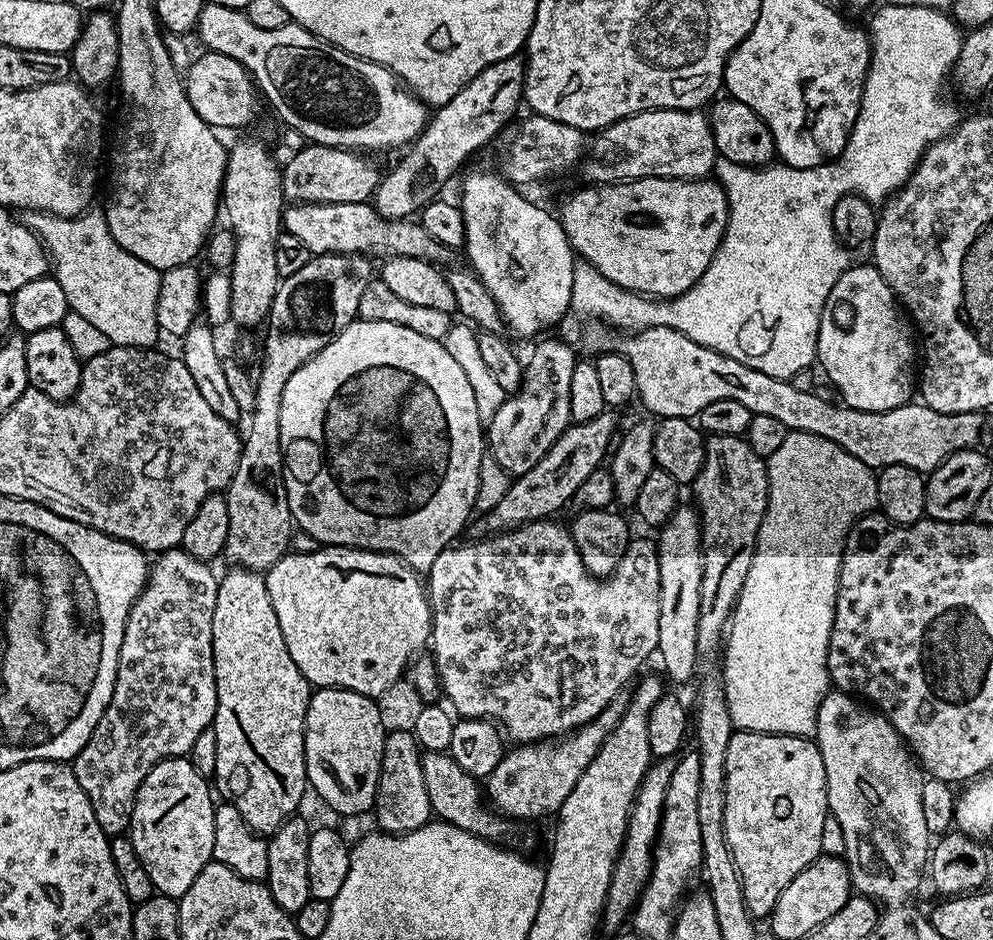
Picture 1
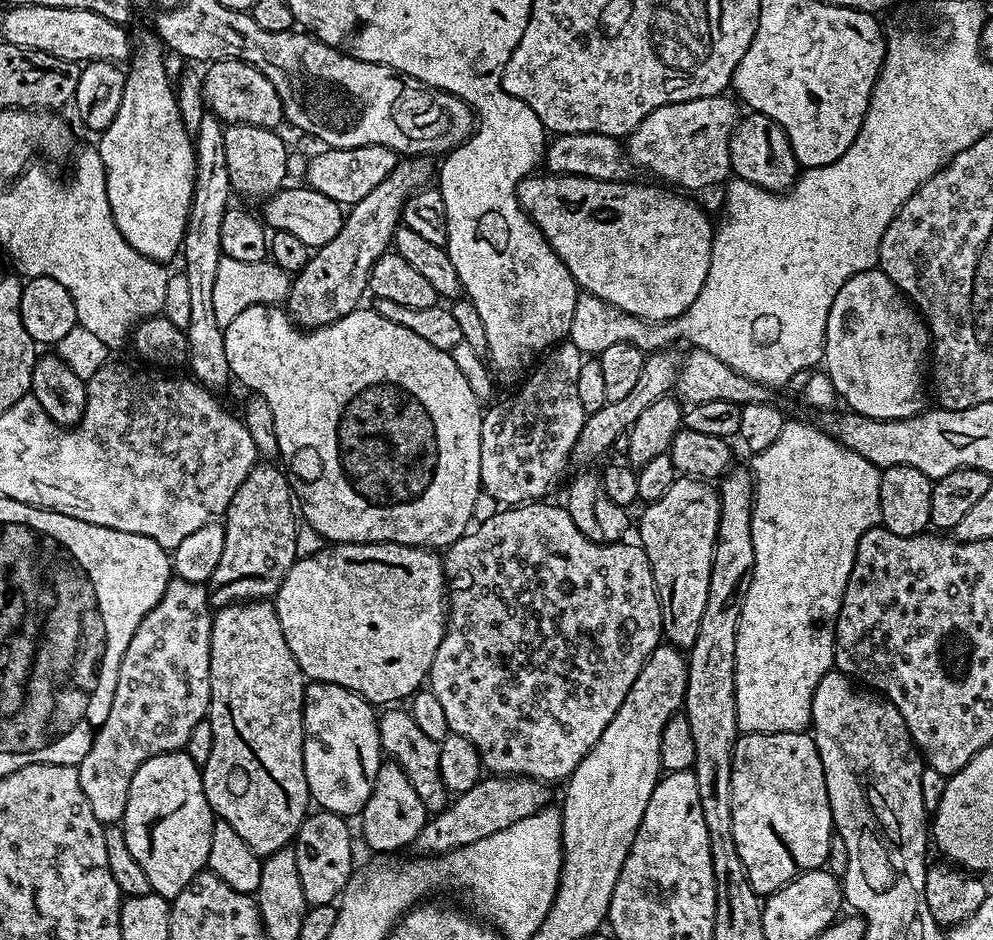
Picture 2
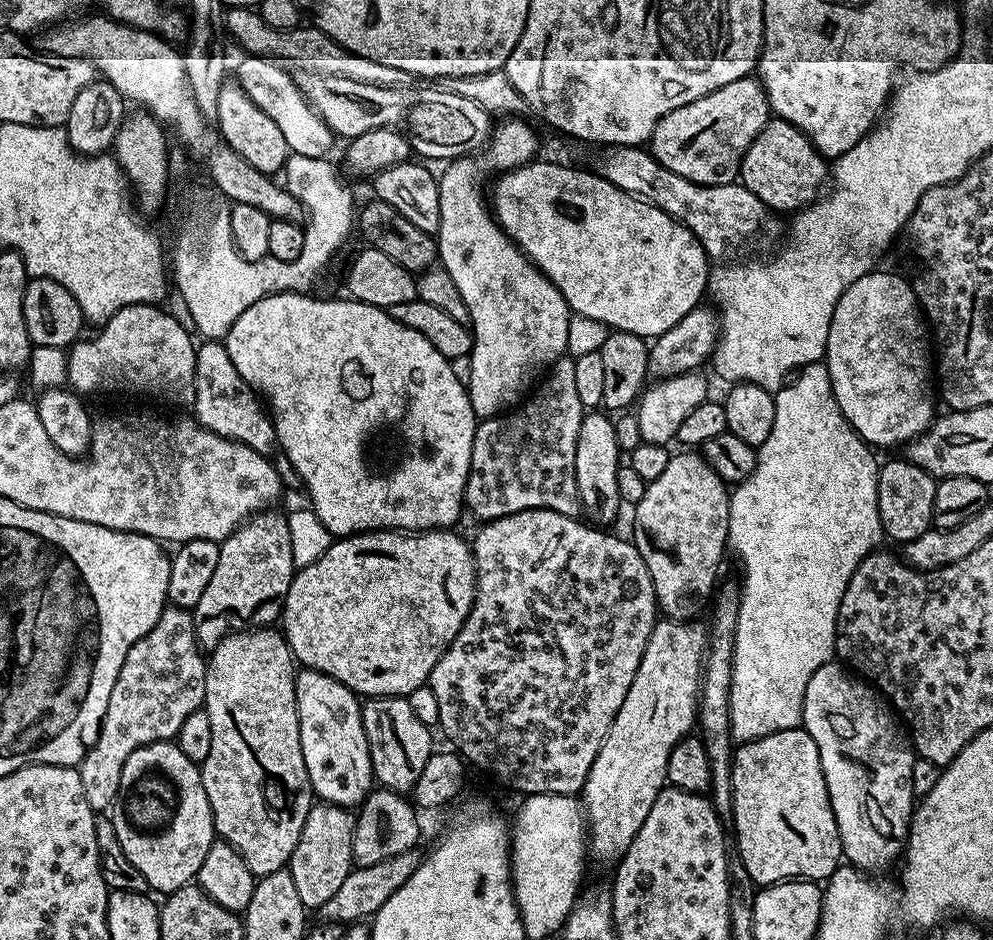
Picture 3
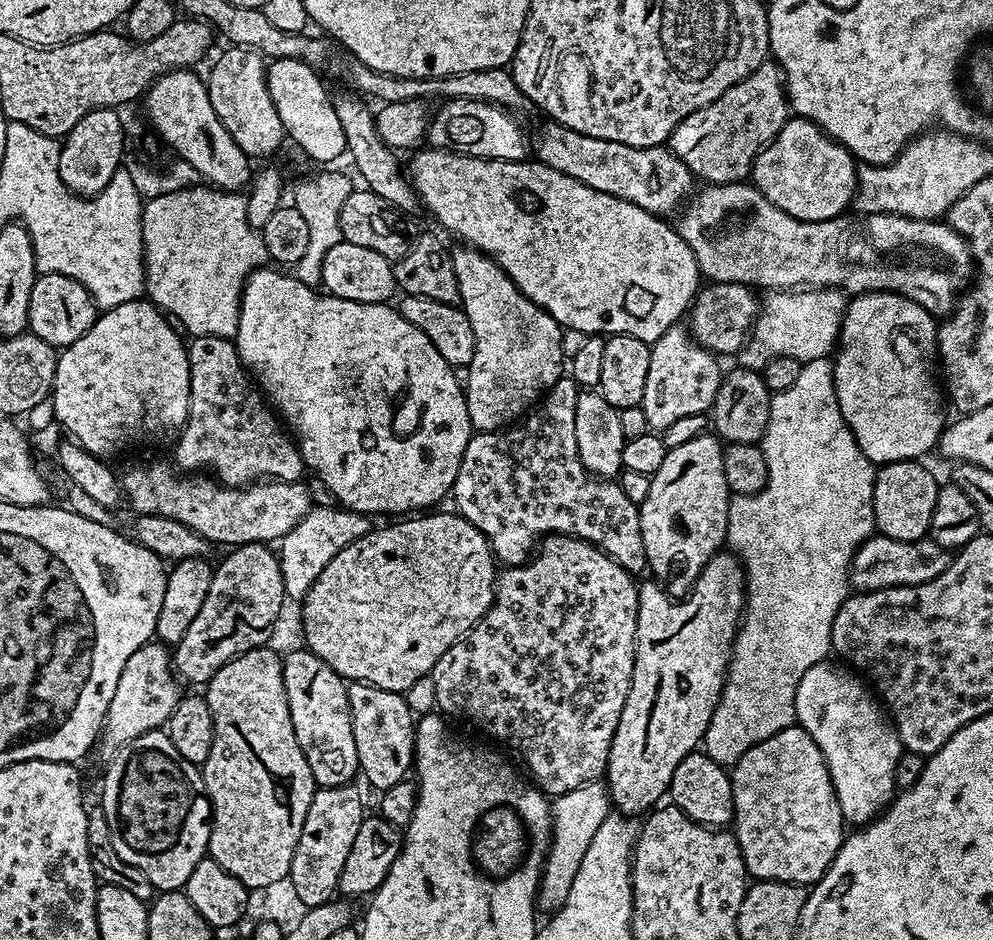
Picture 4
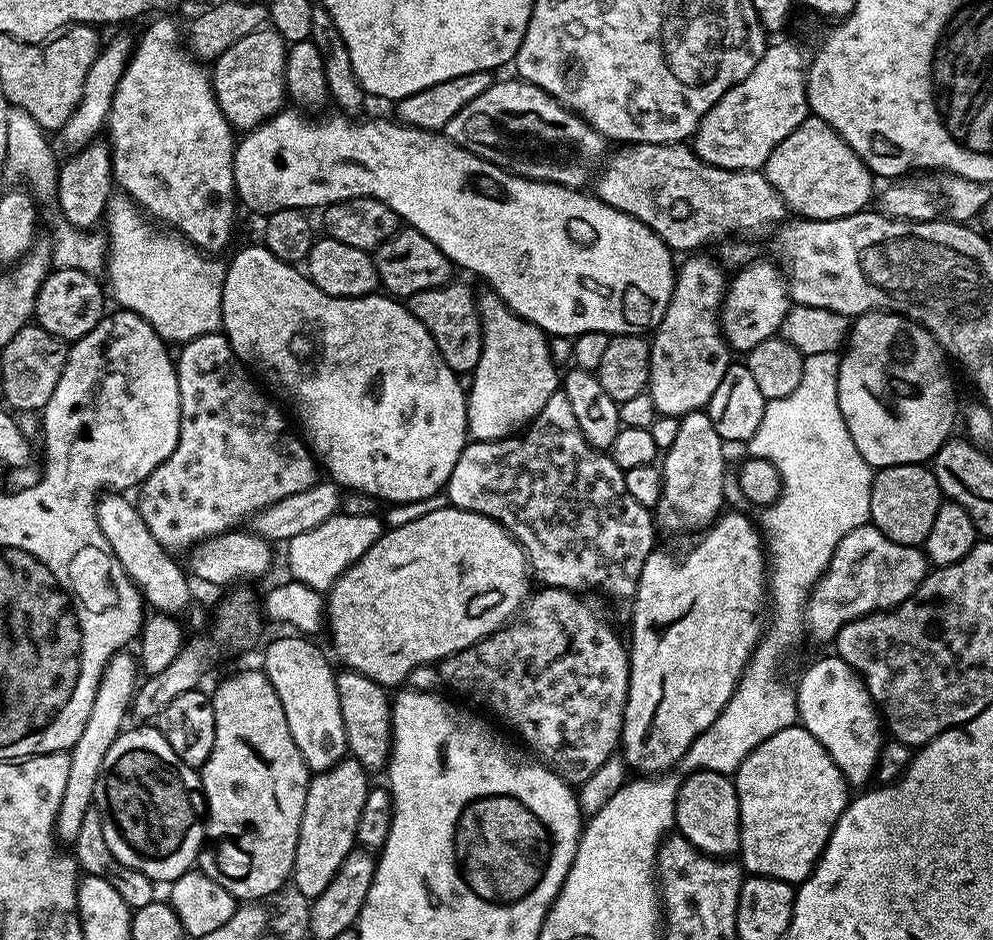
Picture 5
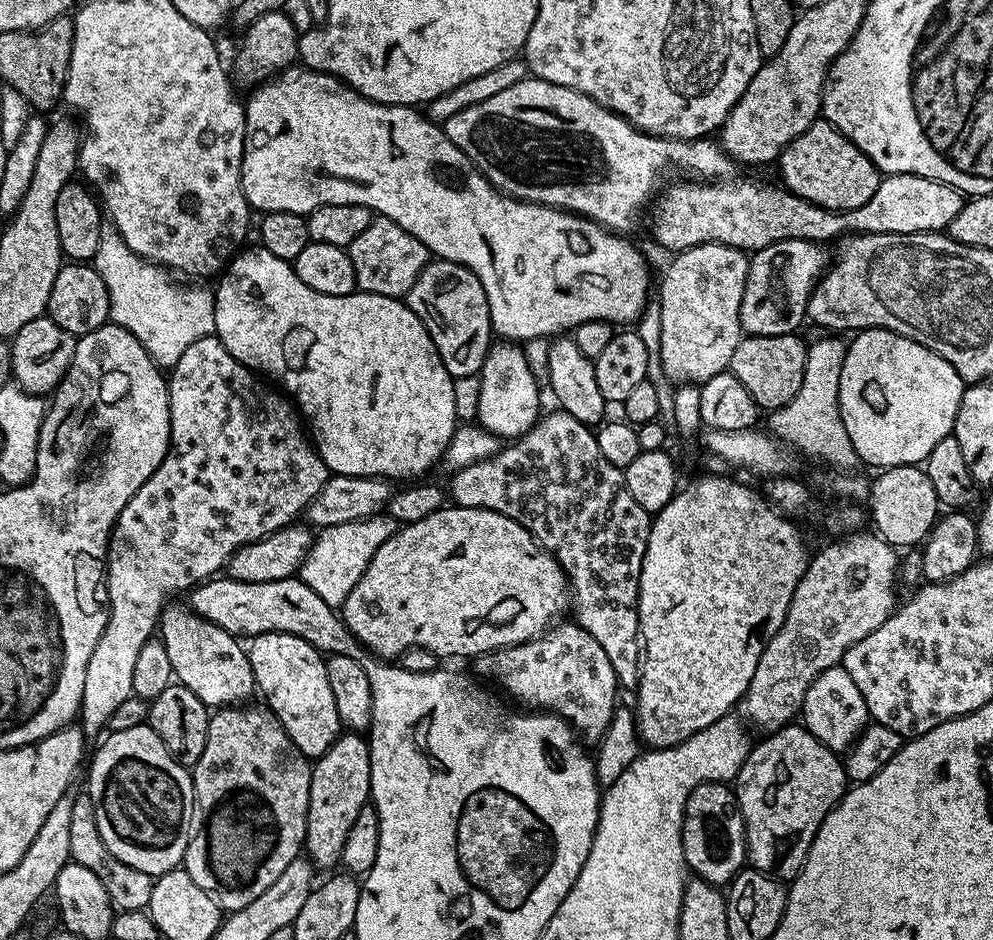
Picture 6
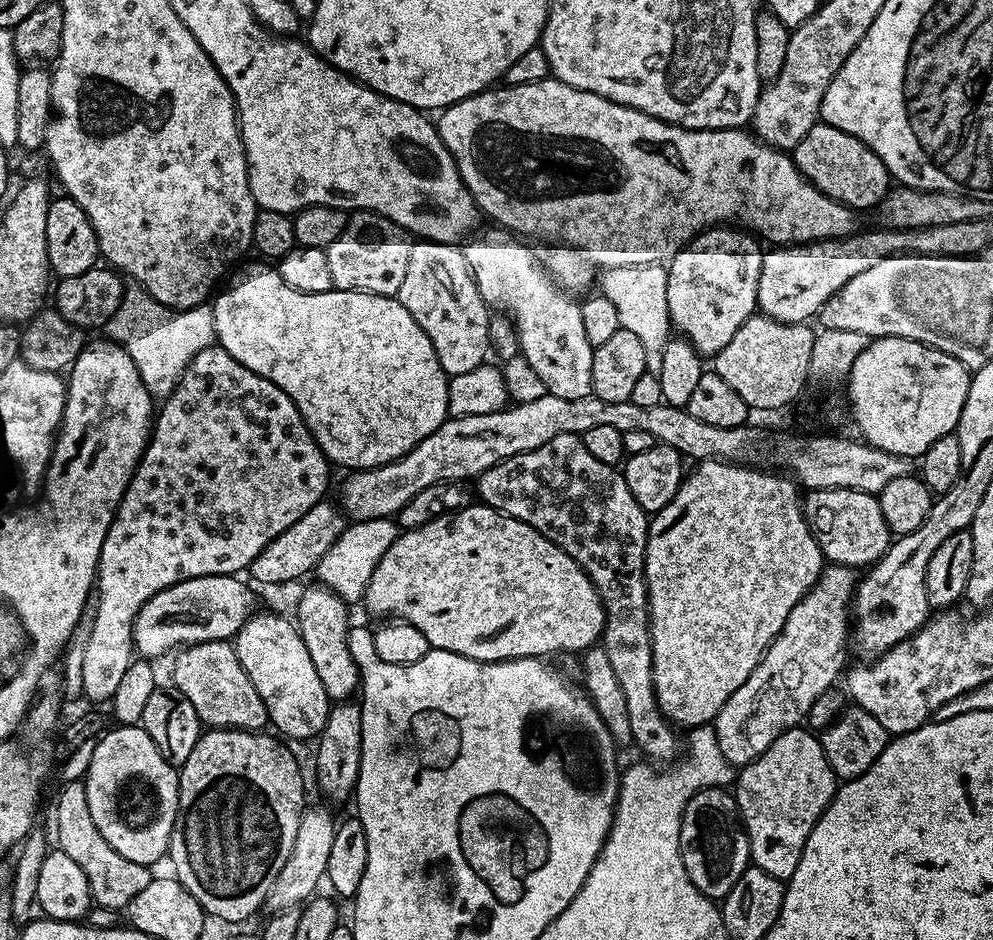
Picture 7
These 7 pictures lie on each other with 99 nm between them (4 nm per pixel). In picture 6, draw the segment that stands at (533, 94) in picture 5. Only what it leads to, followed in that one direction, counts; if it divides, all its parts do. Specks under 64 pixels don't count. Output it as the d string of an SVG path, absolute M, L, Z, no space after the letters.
M535 78L518 82L518 86L494 94L494 98L486 98L486 102L478 102L478 106L454 114L454 118L447 120L442 127L450 142L466 153L500 192L513 196L515 200L575 212L617 234L628 234L639 222L640 211L649 207L657 191L656 183L663 178L667 168L693 172L696 178L724 178L734 167L728 153L711 139L665 140L663 136L638 132L628 120L602 107L586 94Z

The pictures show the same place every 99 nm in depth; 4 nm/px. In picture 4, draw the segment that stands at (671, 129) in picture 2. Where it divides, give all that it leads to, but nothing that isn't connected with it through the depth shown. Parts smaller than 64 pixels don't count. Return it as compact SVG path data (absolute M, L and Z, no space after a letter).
M765 62L752 71L752 75L730 86L714 102L700 108L685 118L672 132L670 147L672 153L692 172L697 181L708 184L738 184L747 181L752 174L756 155L765 148L782 130L790 118L788 94L784 86L784 73L775 63Z

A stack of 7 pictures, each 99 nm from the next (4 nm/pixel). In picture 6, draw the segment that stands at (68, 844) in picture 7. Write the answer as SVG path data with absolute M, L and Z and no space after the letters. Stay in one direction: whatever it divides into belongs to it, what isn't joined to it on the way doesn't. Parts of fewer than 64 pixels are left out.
M86 794L76 796L74 810L70 814L70 857L75 863L86 866L106 886L106 894L110 894L113 905L122 912L138 912L147 909L150 902L153 876L142 870L134 870L134 866L126 866L102 842L102 834L98 834L98 822L94 814L94 802Z

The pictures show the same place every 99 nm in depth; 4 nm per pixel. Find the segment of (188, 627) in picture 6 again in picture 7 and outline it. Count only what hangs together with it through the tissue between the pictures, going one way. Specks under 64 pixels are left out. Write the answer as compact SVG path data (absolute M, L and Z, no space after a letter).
M211 640L189 644L179 649L174 659L171 683L190 698L194 710L198 710L201 725L209 729L241 728L247 732L258 732L269 723L268 711L262 698L258 698L258 690L254 690L254 682L250 682L250 674L242 670L235 643Z

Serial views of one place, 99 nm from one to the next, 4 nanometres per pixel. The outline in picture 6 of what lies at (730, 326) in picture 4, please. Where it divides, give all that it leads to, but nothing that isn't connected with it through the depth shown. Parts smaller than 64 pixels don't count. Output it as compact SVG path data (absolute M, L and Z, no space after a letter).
M784 240L751 253L740 307L741 333L750 336L791 336L801 331L800 323L805 323L808 303L812 297L812 291L816 288L816 281L826 272L823 250L824 248L814 241Z

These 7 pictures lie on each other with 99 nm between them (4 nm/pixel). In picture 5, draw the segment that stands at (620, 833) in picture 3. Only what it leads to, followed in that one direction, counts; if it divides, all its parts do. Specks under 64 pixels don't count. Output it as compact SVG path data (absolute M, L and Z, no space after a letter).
M728 512L716 517L716 523L699 537L700 541L679 560L668 552L653 550L642 566L638 590L631 601L632 607L632 644L630 640L630 659L628 661L628 701L624 711L624 725L620 742L624 763L636 774L668 774L679 765L681 758L690 750L690 746L718 718L726 702L734 694L736 681L744 673L744 667L752 656L752 651L760 642L766 627L766 552L762 547L762 533L748 516L740 512Z

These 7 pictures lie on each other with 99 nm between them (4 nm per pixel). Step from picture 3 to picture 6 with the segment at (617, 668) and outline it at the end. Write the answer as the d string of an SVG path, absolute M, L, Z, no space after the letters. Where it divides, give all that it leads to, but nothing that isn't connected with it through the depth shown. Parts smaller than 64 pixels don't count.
M575 622L560 623L553 623L548 631L534 640L497 648L495 652L483 652L471 661L471 671L481 681L493 680L501 684L520 703L517 705L559 714L583 739L585 736L595 742L603 741L610 718L618 707L614 666L610 666L610 658L606 658L602 646L590 638L585 628Z

